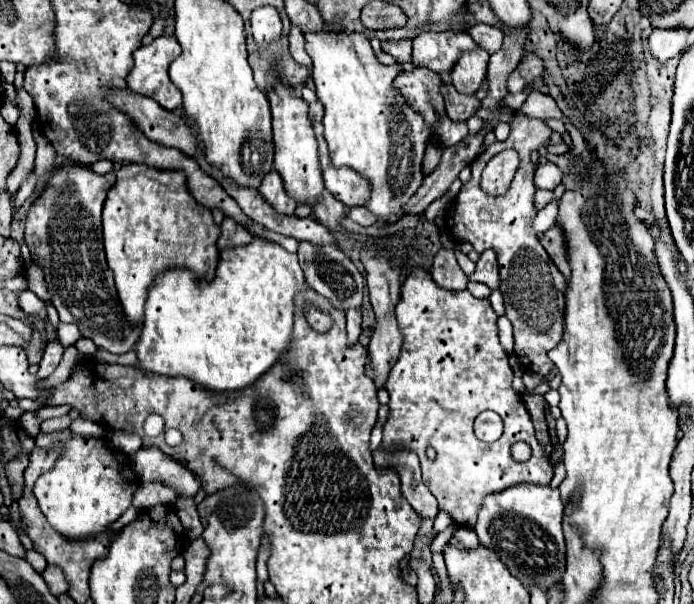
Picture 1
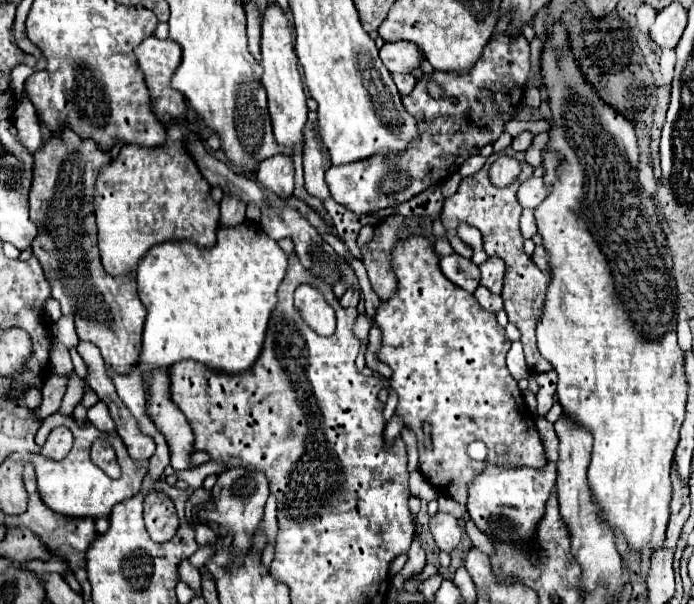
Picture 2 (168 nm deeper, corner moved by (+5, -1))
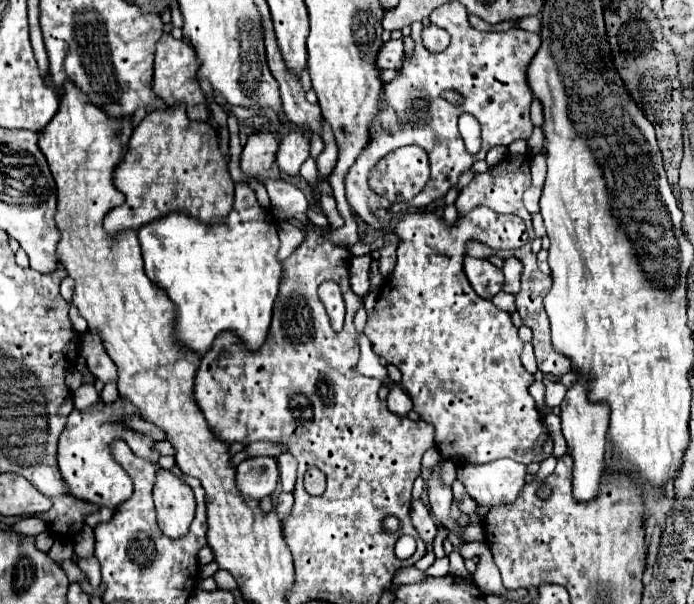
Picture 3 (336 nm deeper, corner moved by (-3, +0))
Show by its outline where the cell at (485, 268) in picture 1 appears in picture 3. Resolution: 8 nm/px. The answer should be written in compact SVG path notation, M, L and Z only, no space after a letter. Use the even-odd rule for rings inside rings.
M515 257L505 259L503 265L503 275L505 275L505 283L503 283L503 291L517 295L519 287L521 287L521 273L523 273L523 263Z

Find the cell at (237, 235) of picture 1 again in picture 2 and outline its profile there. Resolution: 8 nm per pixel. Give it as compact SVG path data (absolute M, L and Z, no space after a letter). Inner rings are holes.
M223 196L219 208L221 208L221 226L235 228L245 222L245 208L247 206L245 206L245 202L239 202L239 198Z

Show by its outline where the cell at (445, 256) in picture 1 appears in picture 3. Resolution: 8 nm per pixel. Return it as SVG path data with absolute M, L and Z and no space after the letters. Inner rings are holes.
M465 257L465 275L473 285L475 293L483 299L493 299L503 287L503 273L487 259Z

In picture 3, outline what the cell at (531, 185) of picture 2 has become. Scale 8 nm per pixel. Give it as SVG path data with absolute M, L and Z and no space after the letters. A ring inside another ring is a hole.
M529 187L523 195L525 207L529 213L539 213L539 197L541 197L541 189L539 187Z

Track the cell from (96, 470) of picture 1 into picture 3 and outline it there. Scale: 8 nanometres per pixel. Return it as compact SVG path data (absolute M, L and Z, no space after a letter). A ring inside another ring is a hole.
M119 397L113 403L105 403L103 399L99 399L87 411L73 409L59 437L59 453L57 453L59 471L71 495L91 501L99 507L109 507L109 509L117 509L123 501L131 497L131 479L125 473L125 469L113 459L113 453L111 453L111 443L117 439L123 439L137 457L151 459L157 463L159 453L153 449L155 439L135 429L129 429L125 425L129 417L141 417L141 413L139 409L135 409L135 405L131 405L131 401L127 401L127 397Z

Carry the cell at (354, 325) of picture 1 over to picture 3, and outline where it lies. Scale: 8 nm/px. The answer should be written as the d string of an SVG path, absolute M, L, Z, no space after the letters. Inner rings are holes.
M371 255L351 259L351 289L359 297L363 297L369 289L369 267L371 267Z

